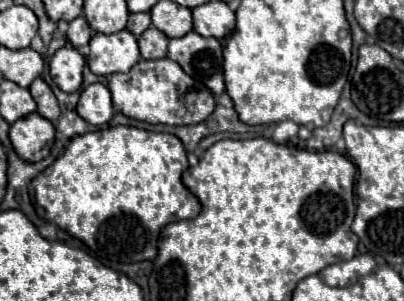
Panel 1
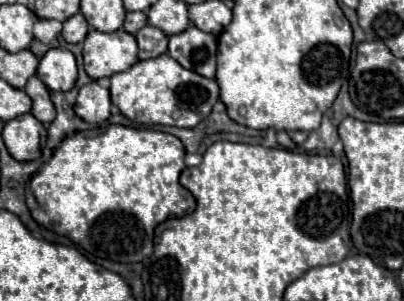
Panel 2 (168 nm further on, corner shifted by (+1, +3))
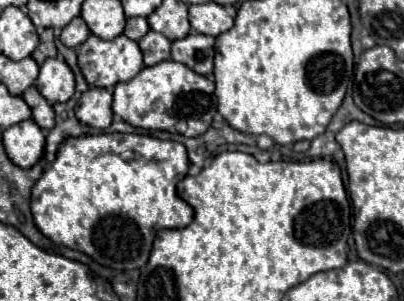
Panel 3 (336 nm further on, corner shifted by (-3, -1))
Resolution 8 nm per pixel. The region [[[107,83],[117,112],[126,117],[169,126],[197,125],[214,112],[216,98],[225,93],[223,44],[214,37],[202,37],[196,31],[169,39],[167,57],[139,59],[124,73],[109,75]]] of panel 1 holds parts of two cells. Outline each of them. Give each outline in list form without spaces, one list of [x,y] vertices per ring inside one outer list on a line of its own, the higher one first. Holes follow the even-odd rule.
[[[196,31],[169,39],[167,57],[206,87],[218,98],[225,93],[223,44],[214,37],[202,37]]]
[[[169,57],[156,60],[141,58],[130,71],[113,73],[108,78],[107,87],[115,110],[137,121],[169,126],[197,125],[207,119],[216,107],[216,98],[209,87],[192,79]]]

